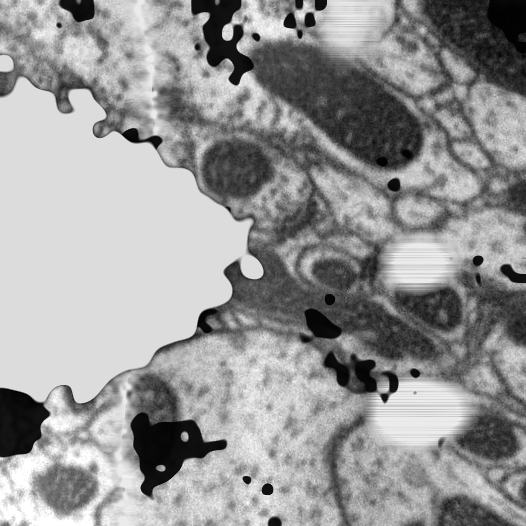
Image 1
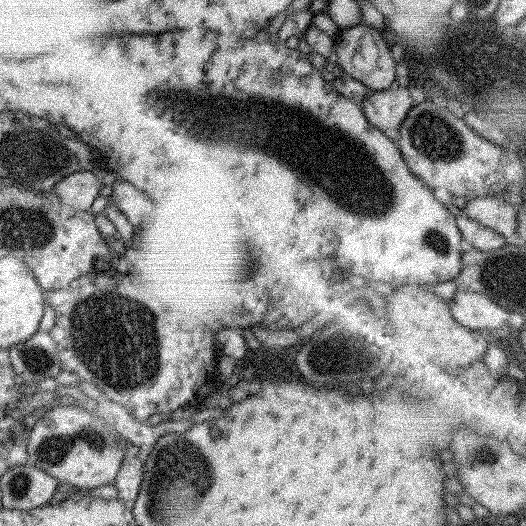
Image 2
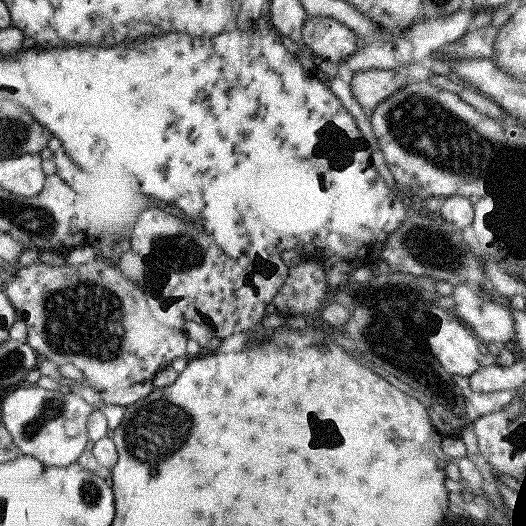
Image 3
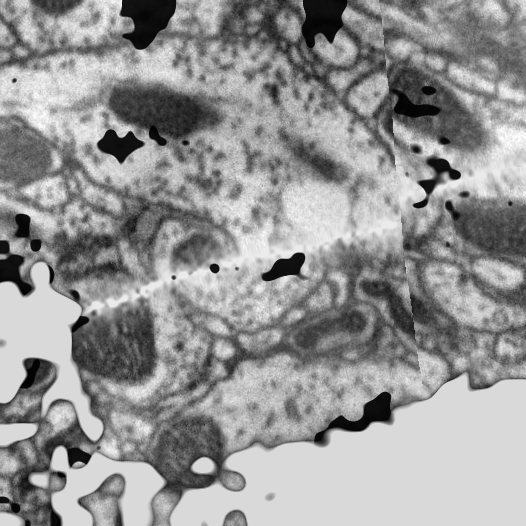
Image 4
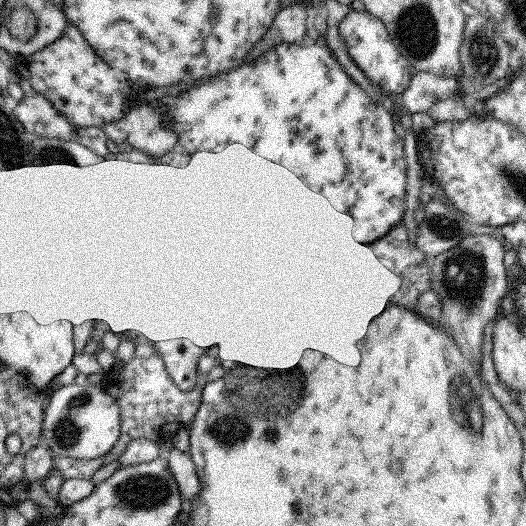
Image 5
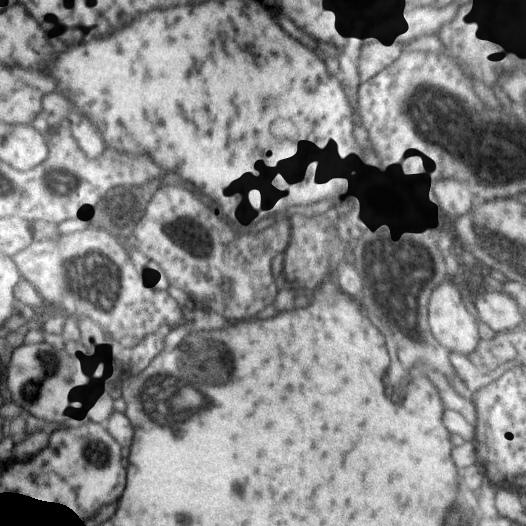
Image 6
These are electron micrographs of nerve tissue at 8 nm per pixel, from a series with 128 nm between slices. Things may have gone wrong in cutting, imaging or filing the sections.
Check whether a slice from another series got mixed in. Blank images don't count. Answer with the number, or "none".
none

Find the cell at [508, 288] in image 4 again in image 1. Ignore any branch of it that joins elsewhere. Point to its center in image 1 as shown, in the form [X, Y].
[415, 213]

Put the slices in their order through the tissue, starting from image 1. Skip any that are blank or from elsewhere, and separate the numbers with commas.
1, 2, 4, 3, 6, 5

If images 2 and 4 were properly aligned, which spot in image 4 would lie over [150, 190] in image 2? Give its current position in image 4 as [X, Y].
[123, 184]

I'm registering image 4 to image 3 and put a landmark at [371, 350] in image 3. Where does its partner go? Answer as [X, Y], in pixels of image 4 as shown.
[408, 343]

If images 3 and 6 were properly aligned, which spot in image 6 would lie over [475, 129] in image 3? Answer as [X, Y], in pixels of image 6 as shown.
[466, 96]

